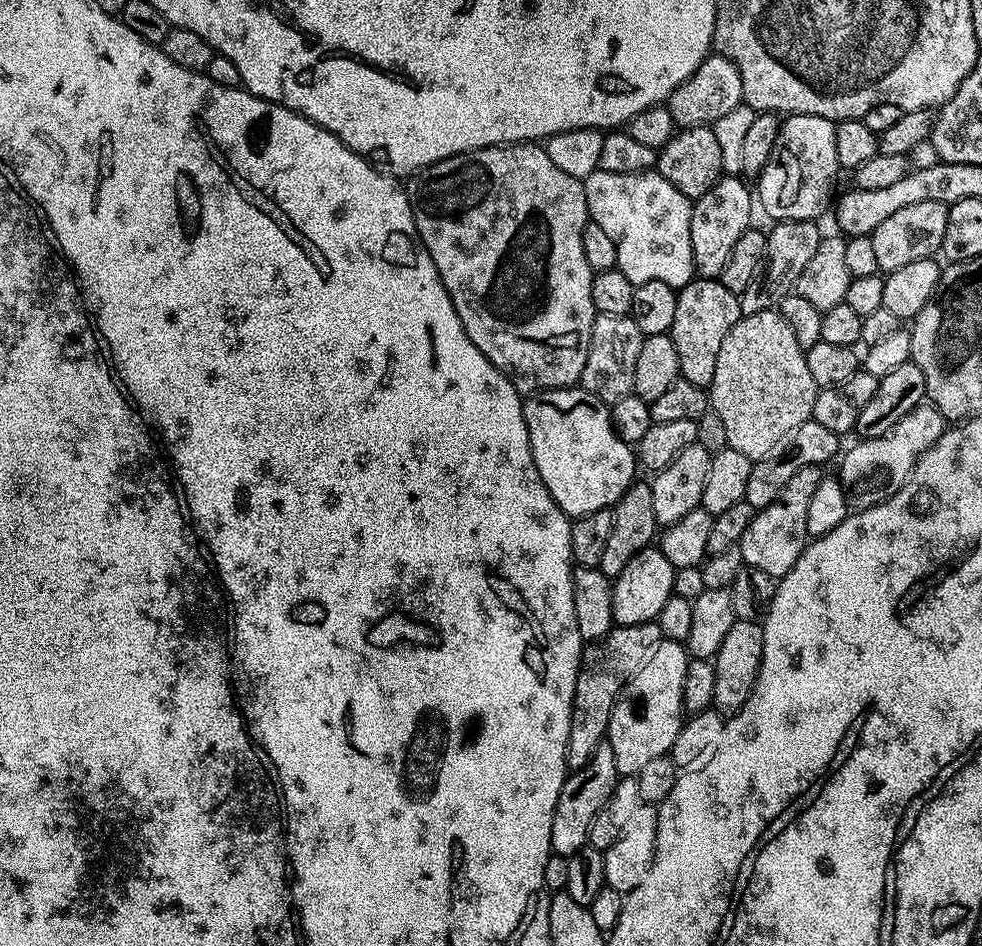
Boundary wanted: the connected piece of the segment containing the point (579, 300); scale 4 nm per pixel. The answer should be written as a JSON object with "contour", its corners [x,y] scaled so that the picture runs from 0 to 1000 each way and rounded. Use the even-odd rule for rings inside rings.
{"contour":[[[546,150],[527,152],[504,152],[498,156],[488,156],[447,169],[436,178],[419,183],[413,190],[413,202],[420,229],[428,254],[434,260],[446,290],[450,294],[450,302],[458,311],[462,319],[462,328],[483,366],[491,370],[491,374],[500,385],[516,397],[525,413],[531,416],[553,414],[555,410],[581,410],[588,405],[597,387],[597,378],[601,370],[603,346],[608,336],[605,315],[601,315],[604,285],[601,277],[597,277],[597,267],[593,264],[593,243],[601,235],[599,215],[595,204],[595,196],[589,188],[580,188],[571,178],[560,171],[560,163],[556,163],[553,154]]]}

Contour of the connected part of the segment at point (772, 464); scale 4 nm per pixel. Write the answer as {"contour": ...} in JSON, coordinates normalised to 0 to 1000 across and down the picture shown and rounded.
{"contour":[[[826,443],[817,446],[817,450],[809,450],[809,455],[804,455],[804,459],[800,459],[800,463],[796,463],[796,467],[792,467],[792,471],[784,476],[784,480],[780,480],[775,486],[767,486],[764,505],[760,508],[758,530],[768,539],[784,535],[784,531],[788,531],[788,526],[796,522],[796,514],[800,514],[800,510],[804,510],[804,505],[809,505],[809,501],[813,501],[817,493],[842,493],[847,485],[848,489],[856,481],[855,467],[856,462],[849,455]]]}

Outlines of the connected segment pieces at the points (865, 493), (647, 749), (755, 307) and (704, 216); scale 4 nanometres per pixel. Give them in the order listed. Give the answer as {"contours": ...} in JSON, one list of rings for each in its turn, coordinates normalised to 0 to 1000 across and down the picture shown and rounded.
{"contours":[[[[942,425],[927,433],[923,442],[910,446],[910,450],[902,455],[902,459],[894,463],[876,465],[865,478],[863,475],[853,486],[853,506],[862,522],[865,538],[894,535],[902,531],[902,526],[914,522],[914,518],[919,518],[926,501],[931,497],[937,481],[947,471],[951,471],[955,463],[959,463],[962,451],[961,439],[948,425]]],[[[676,675],[670,683],[670,687],[666,687],[662,700],[658,700],[658,704],[654,704],[654,708],[650,708],[650,712],[642,716],[635,724],[635,730],[623,752],[617,779],[618,786],[625,793],[625,805],[631,820],[647,820],[654,814],[654,810],[658,810],[658,805],[683,796],[686,780],[690,780],[692,766],[699,760],[697,722],[701,716],[702,697],[701,686],[693,678]]],[[[796,233],[781,242],[778,278],[770,286],[768,294],[764,294],[764,302],[760,302],[760,307],[753,310],[755,334],[787,328],[797,313],[810,305],[813,290],[817,290],[821,277],[825,277],[829,264],[833,264],[835,259],[837,244],[835,245],[833,238],[831,233]]],[[[749,184],[734,185],[733,190],[727,192],[727,197],[723,197],[723,201],[719,201],[719,205],[705,216],[703,260],[707,288],[712,295],[728,296],[733,293],[739,281],[739,273],[743,273],[743,264],[747,264],[752,252],[756,252],[758,244],[767,236],[768,203],[757,192]]]]}

